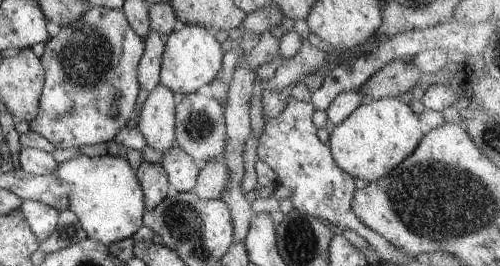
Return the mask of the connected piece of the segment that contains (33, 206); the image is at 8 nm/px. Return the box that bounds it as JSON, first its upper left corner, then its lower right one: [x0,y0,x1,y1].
[18,200,59,242]

